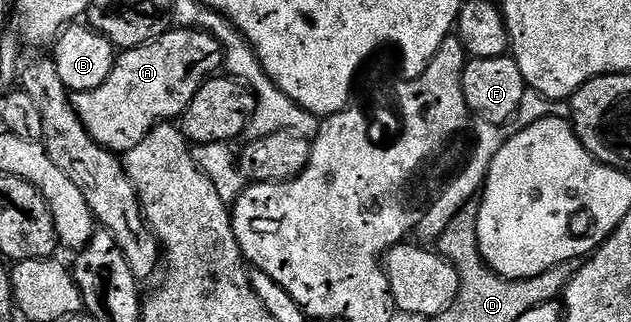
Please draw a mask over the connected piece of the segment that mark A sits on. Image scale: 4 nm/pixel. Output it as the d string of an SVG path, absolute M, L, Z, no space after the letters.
M171 29L151 43L134 47L131 51L122 51L114 60L114 68L112 73L108 73L108 81L104 81L100 89L73 92L70 104L92 141L112 152L125 153L136 149L136 145L140 145L146 134L159 123L174 121L183 115L188 105L192 105L192 97L196 97L196 93L200 93L205 83L215 78L223 67L222 46L210 32Z

